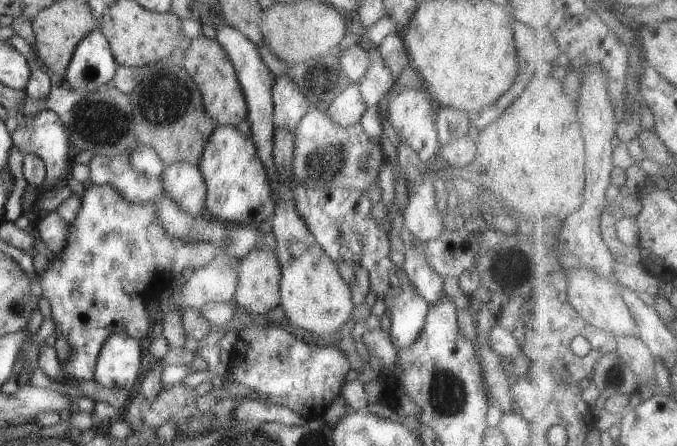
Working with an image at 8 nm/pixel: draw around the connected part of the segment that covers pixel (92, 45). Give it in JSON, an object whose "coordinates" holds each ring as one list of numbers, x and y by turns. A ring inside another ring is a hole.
{"coordinates":[[98,28,84,36,74,49,64,79,72,90,97,91,110,84,118,65,107,38]]}

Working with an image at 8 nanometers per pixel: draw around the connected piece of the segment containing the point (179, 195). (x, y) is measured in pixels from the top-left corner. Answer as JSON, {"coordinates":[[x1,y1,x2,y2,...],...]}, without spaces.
{"coordinates":[[176,162,165,166,161,174,164,194,176,202,176,206,192,216,205,214,207,188,198,165]]}

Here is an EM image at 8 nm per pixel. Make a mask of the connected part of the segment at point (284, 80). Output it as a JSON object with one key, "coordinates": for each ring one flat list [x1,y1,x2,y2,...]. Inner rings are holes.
{"coordinates":[[288,76,275,78,271,91,275,128,296,130,300,118,311,109,309,100,300,92,296,82,292,82]]}

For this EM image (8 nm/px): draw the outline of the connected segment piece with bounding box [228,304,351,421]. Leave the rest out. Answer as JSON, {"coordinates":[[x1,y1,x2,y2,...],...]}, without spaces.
{"coordinates":[[280,304,263,316,254,317,257,318,255,325,238,333,234,349,230,352,228,370,235,375,234,381,246,386,246,389,249,388,251,393,268,398,268,402,285,406,292,412,304,416,307,421,322,418,332,401,340,395,345,376,351,369,344,350,340,350,340,346,327,346,325,343,312,345,298,340,291,329,286,328,286,314]]}

